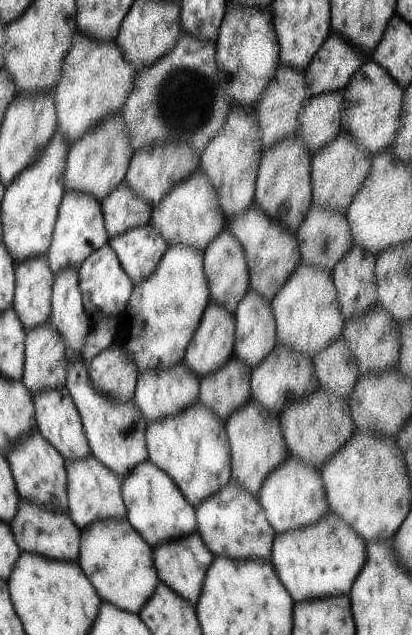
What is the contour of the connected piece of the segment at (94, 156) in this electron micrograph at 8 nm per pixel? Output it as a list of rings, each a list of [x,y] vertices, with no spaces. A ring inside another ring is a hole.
[[[109,118],[103,125],[93,126],[67,152],[63,174],[65,193],[71,192],[71,190],[87,192],[87,194],[93,194],[98,203],[102,203],[107,198],[107,194],[124,181],[125,173],[133,156],[134,152],[129,144],[129,136],[125,134],[122,118]]]

